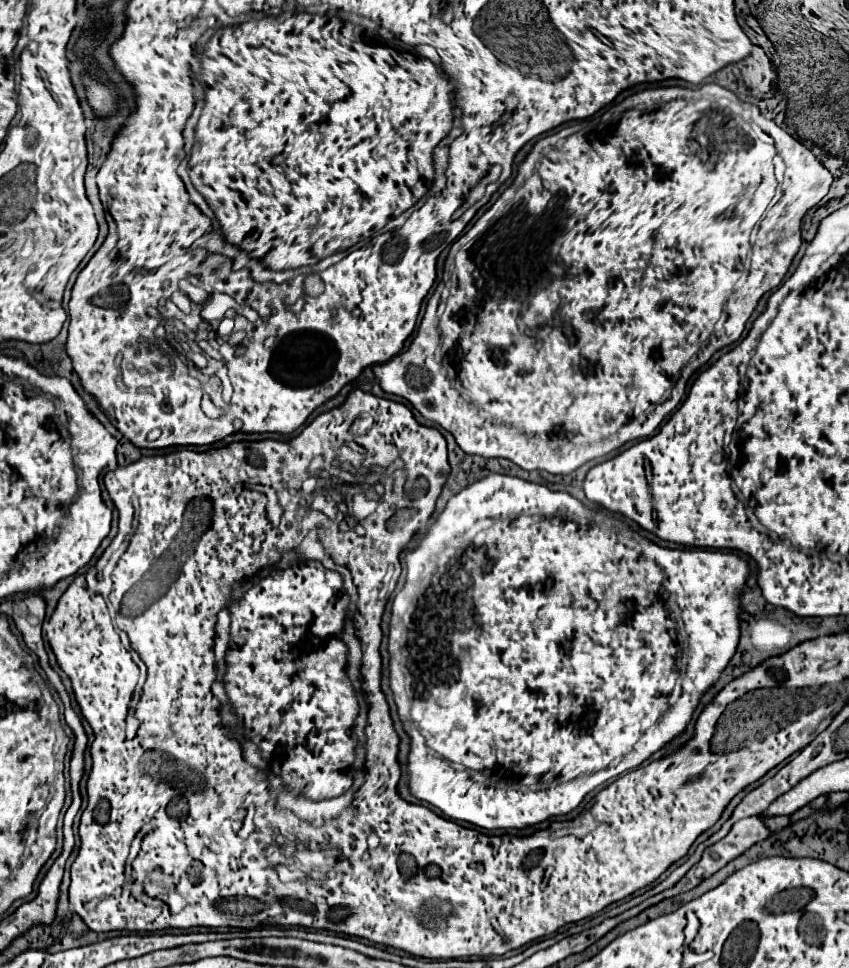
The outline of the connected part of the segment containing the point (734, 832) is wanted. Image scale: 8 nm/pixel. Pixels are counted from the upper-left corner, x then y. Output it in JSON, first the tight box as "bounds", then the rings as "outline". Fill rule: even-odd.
{"bounds":[724,817,770,857],"outline":[[[748,817],[748,819],[740,819],[732,825],[730,833],[724,837],[724,839],[730,839],[730,851],[732,851],[732,857],[736,853],[742,855],[748,847],[752,847],[754,843],[766,839],[770,835],[770,831],[762,825],[760,817]]]}

